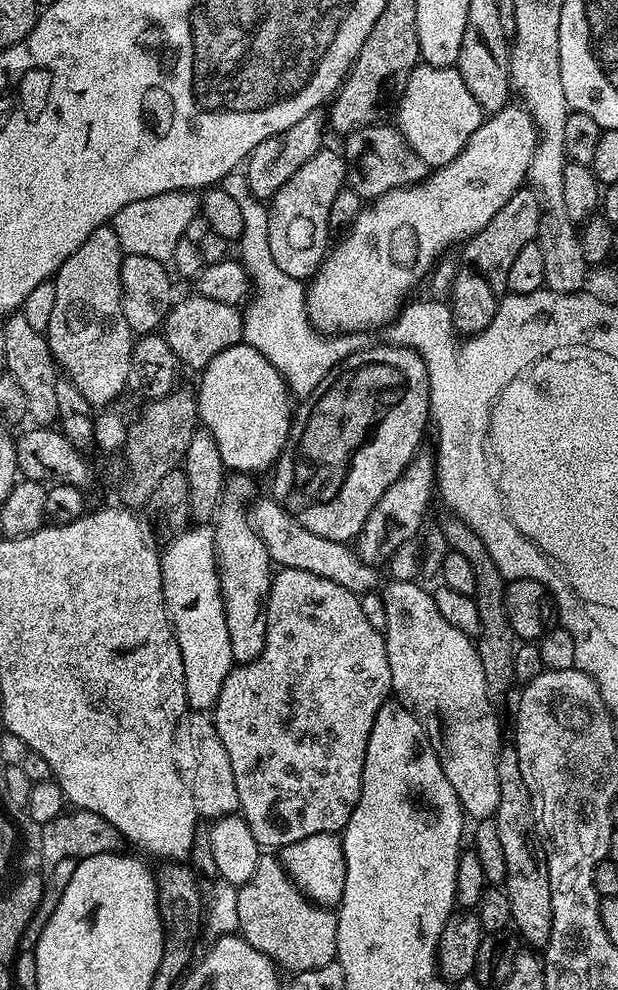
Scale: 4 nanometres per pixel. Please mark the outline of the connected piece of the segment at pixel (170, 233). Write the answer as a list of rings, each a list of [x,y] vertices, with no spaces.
[[[195,191],[167,192],[154,194],[154,198],[130,202],[130,206],[122,206],[122,210],[114,214],[110,226],[114,234],[118,234],[118,242],[125,254],[168,262],[174,254],[174,246],[189,235],[188,227],[199,216],[200,196]]]

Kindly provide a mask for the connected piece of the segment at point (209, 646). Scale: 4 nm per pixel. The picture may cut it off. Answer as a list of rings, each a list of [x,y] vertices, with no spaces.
[[[192,526],[169,540],[172,541],[168,549],[160,552],[164,605],[168,608],[168,618],[176,631],[176,641],[182,654],[184,677],[188,683],[188,707],[197,712],[208,712],[215,709],[222,684],[234,667],[230,654],[230,630],[226,628],[226,610],[220,593],[220,571],[216,565],[216,533],[208,526]]]

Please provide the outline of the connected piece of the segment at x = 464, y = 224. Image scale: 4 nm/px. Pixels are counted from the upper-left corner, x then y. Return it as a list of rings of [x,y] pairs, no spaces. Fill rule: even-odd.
[[[510,102],[482,121],[454,162],[435,169],[418,184],[390,190],[361,207],[358,218],[339,237],[340,245],[325,255],[323,264],[307,285],[308,317],[313,328],[325,334],[364,334],[367,328],[383,329],[391,324],[411,297],[408,295],[419,286],[420,279],[423,276],[425,279],[447,253],[444,251],[455,249],[469,236],[478,234],[527,181],[537,139],[532,115],[519,103]]]

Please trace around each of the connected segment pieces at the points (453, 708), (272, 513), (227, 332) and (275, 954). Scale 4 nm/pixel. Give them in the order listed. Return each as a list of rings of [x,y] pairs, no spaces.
[[[393,579],[391,583],[382,592],[382,599],[390,613],[390,623],[384,631],[384,645],[390,662],[395,699],[410,709],[428,729],[432,745],[436,747],[442,762],[442,770],[446,778],[450,778],[454,794],[458,794],[458,802],[464,809],[465,817],[472,819],[473,816],[476,822],[495,817],[498,810],[498,758],[502,747],[500,720],[492,709],[493,697],[486,682],[486,674],[482,674],[482,662],[478,658],[473,637],[462,634],[462,630],[454,630],[454,626],[442,618],[438,606],[434,606],[432,592],[416,584],[415,579]]]
[[[270,496],[259,497],[248,510],[249,520],[263,544],[267,548],[268,556],[273,563],[283,568],[307,570],[318,577],[328,578],[332,582],[344,586],[344,580],[348,580],[348,568],[352,568],[352,584],[346,584],[345,588],[356,595],[365,595],[373,591],[378,580],[379,572],[373,565],[365,563],[355,549],[346,542],[338,543],[333,539],[321,538],[313,534],[297,523],[276,500]]]
[[[199,294],[177,299],[162,325],[162,335],[185,369],[203,370],[217,354],[244,339],[244,313],[235,304],[214,302]]]
[[[262,854],[250,882],[239,885],[236,893],[239,935],[281,969],[289,968],[289,973],[295,974],[318,970],[318,966],[335,961],[338,946],[337,913],[313,904],[288,877],[288,872],[275,855]]]

